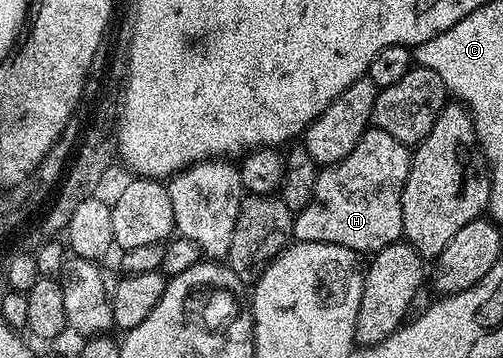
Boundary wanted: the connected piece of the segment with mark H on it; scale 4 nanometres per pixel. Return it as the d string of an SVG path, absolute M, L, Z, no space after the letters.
M375 128L365 130L358 140L354 152L333 166L325 166L316 175L314 194L306 208L295 211L292 219L291 237L297 242L329 242L356 251L361 256L377 254L382 248L404 238L402 228L402 188L410 172L412 150L394 140L390 132Z

